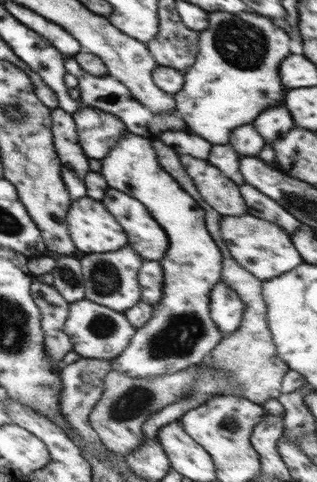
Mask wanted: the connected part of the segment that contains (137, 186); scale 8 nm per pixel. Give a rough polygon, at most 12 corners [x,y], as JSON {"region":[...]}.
{"region":[[150,138],[100,172],[169,237],[162,297],[111,360],[130,377],[195,366],[223,338],[209,312],[222,252]]}

